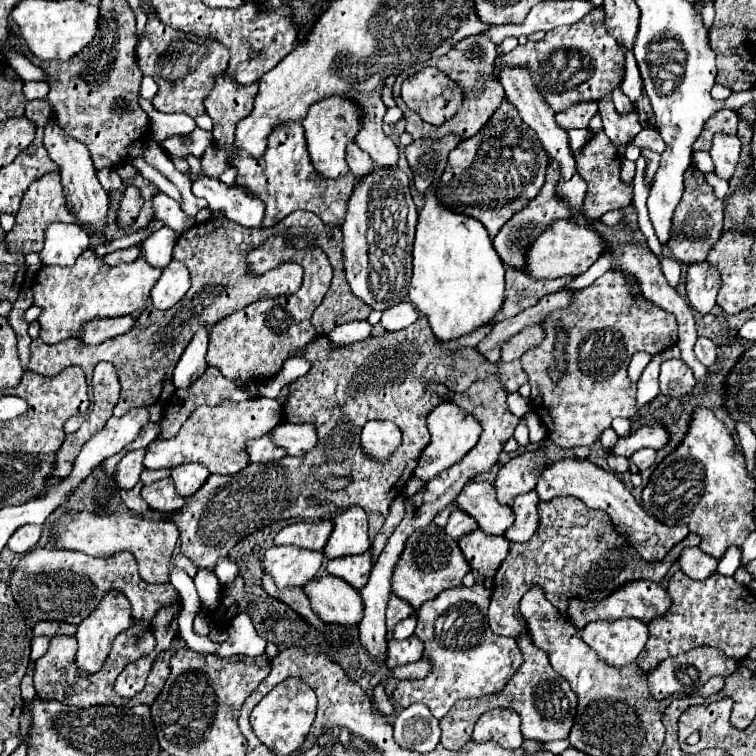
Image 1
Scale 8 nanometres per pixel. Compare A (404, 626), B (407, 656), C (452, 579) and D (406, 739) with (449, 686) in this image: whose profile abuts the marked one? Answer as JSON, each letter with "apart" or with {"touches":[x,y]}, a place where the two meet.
{"A":{"touches":[416,623]},"B":{"touches":[422,643]},"C":{"touches":[437,595]},"D":{"touches":[426,705]}}

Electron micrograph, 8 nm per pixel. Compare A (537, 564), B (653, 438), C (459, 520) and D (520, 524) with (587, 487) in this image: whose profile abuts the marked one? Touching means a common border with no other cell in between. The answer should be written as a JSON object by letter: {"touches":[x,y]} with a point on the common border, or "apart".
{"A":{"touches":[615,527]},"B":"apart","C":"apart","D":{"touches":[537,495]}}

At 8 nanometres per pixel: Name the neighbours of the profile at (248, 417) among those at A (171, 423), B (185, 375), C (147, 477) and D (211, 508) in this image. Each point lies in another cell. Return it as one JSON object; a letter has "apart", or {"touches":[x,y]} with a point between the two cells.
{"A":{"touches":[207,405]},"B":"apart","C":{"touches":[157,469]},"D":{"touches":[230,474]}}

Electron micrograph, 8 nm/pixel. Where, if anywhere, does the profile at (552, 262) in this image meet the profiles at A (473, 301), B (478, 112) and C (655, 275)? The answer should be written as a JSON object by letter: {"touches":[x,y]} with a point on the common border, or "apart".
{"A":"apart","B":"apart","C":{"touches":[590,266]}}

